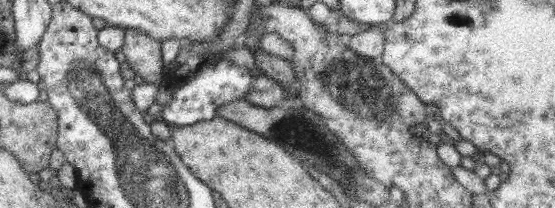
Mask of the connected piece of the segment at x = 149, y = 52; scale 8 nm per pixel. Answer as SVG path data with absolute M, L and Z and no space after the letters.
M126 28L123 33L120 51L125 62L144 83L158 83L163 76L160 43L146 36L142 30Z

